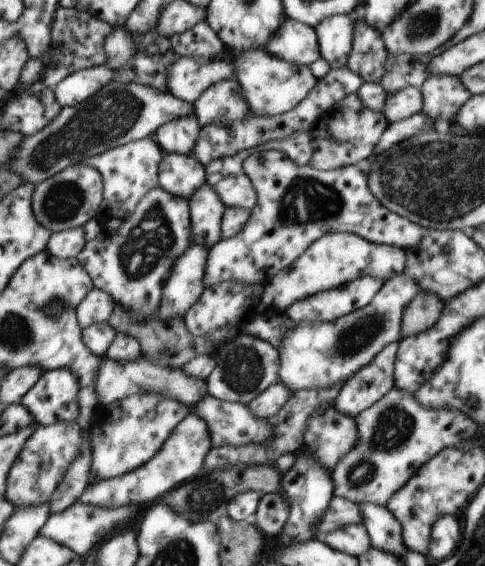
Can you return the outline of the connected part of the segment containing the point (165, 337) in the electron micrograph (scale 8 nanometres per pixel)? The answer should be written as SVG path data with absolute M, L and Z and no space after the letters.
M115 308L113 316L110 316L107 321L115 328L117 333L135 337L135 340L140 342L142 357L146 361L155 364L159 363L169 368L181 369L197 356L194 349L194 340L186 329L185 321L181 317L161 321L156 313L153 317L143 321L143 324L131 324L129 320L123 320L123 310Z

